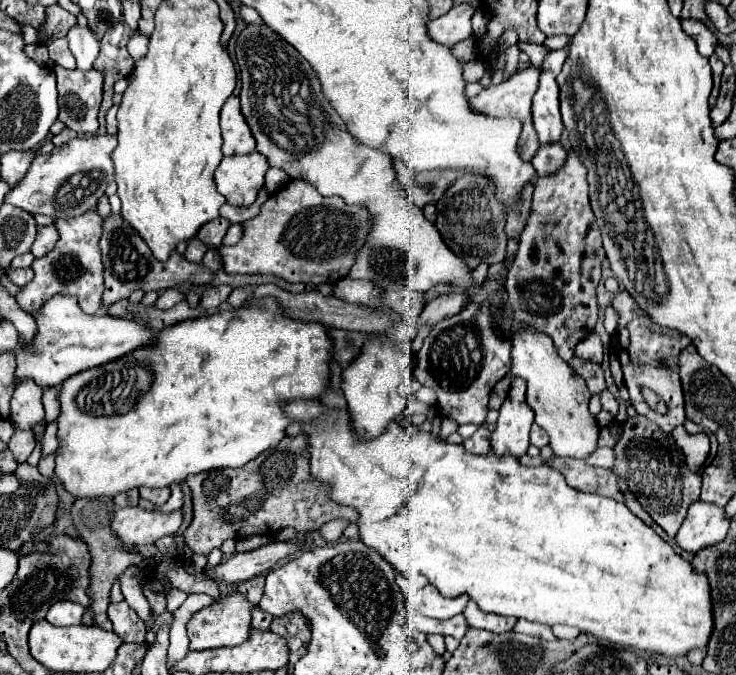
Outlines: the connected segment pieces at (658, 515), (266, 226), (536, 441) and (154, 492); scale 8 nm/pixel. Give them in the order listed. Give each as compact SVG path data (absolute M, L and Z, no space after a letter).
M645 416L629 418L623 424L621 440L615 444L615 466L613 472L627 482L635 498L641 502L641 506L649 512L649 516L673 538L685 520L687 508L699 500L699 488L701 488L701 474L695 474L687 468L683 454L677 450L667 450L659 444L659 440L667 440L669 436L653 422L649 422Z
M289 180L281 190L273 192L263 204L261 212L245 222L245 234L235 246L219 246L223 258L223 270L227 274L271 274L287 282L313 282L333 284L345 278L355 264L359 250L365 246L371 232L371 214L365 206L345 204L339 196L321 196L315 186L305 180Z
M533 424L533 428L531 428L531 444L537 446L537 448L543 448L543 446L549 444L547 434L545 434L537 424Z
M141 488L139 494L141 494L143 500L149 500L155 506L161 506L161 504L165 504L169 500L171 490L169 488Z

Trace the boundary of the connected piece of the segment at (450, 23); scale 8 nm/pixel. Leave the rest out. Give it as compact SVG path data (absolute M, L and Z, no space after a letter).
M469 4L453 6L447 14L427 24L429 38L443 46L453 46L465 38L471 38L473 36L473 30L471 30L473 12L475 8L471 8Z

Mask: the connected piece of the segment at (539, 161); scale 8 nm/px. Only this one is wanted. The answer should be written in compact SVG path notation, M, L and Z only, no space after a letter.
M557 142L557 144L541 146L535 158L531 160L531 164L537 170L537 176L547 176L547 174L555 174L555 170L559 170L559 166L563 166L565 160L567 160L567 152Z

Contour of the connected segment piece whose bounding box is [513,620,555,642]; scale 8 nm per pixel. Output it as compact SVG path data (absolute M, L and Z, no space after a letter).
M517 620L513 630L529 634L529 636L535 636L535 638L541 638L545 642L551 642L555 638L549 626L543 626L543 624L537 624L537 622L529 622L529 620Z

